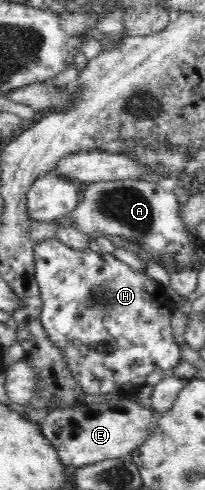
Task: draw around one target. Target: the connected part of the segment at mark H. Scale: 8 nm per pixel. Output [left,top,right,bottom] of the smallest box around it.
[34,237,181,398]

